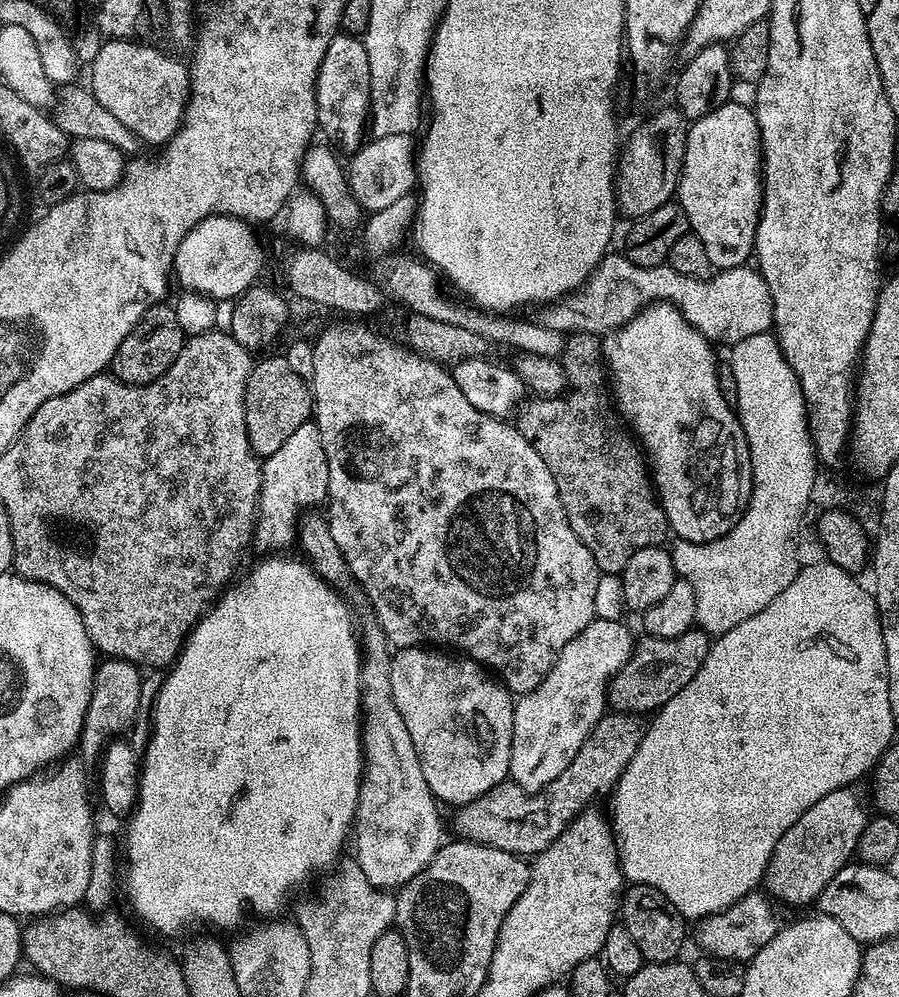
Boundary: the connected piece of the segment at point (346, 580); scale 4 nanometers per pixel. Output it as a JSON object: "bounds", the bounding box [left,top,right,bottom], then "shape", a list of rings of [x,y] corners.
{"bounds":[298,510,445,890],"shape":[[[308,510],[298,524],[298,544],[308,552],[317,574],[327,584],[342,590],[362,625],[362,663],[360,666],[360,707],[362,709],[362,739],[364,741],[364,777],[360,779],[360,793],[354,825],[354,859],[372,885],[381,890],[399,890],[410,878],[422,874],[445,839],[440,825],[436,795],[422,778],[422,766],[414,750],[414,741],[394,706],[390,690],[390,666],[393,653],[386,634],[376,623],[376,615],[368,595],[357,586],[356,579],[346,566],[346,558],[338,550],[330,535],[328,521],[318,510]]]}

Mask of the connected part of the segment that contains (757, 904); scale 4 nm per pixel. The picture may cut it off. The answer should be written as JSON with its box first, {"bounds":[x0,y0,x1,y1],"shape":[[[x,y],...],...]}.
{"bounds":[695,891,782,962],"shape":[[[763,891],[747,892],[738,902],[734,902],[734,906],[718,914],[705,916],[699,921],[695,925],[696,940],[709,956],[747,962],[755,958],[758,950],[762,950],[762,946],[766,946],[766,942],[770,942],[774,934],[780,932],[782,919],[780,920],[779,910],[781,911],[775,903],[770,902],[769,897]]]}

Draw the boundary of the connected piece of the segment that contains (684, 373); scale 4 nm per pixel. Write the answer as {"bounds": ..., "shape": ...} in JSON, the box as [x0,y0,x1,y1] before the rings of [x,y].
{"bounds":[602,302,752,544],"shape":[[[663,302],[649,304],[637,316],[630,318],[630,322],[609,332],[602,340],[602,360],[606,365],[607,375],[610,377],[611,391],[612,388],[616,391],[615,407],[617,404],[621,414],[628,419],[627,427],[634,433],[635,439],[646,457],[646,464],[650,469],[650,479],[656,489],[659,502],[664,508],[669,529],[679,539],[688,540],[691,544],[705,544],[714,538],[722,538],[722,534],[726,534],[735,526],[738,518],[742,518],[752,493],[752,467],[750,466],[750,450],[746,442],[746,434],[742,430],[740,418],[736,415],[733,405],[728,404],[726,398],[722,398],[722,390],[718,382],[718,364],[715,364],[716,356],[712,351],[714,351],[713,345],[694,326],[690,326],[690,322],[686,322],[684,315],[673,304]]]}

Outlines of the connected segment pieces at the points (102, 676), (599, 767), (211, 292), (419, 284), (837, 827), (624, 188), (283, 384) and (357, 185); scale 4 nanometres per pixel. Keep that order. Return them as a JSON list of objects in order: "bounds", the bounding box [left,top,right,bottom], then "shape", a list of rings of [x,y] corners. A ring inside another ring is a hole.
[{"bounds":[78,658,141,765],"shape":[[[104,658],[97,663],[90,694],[90,706],[86,710],[78,745],[78,752],[81,752],[79,755],[85,765],[95,765],[104,753],[104,747],[110,741],[129,731],[136,712],[139,710],[141,679],[141,669],[128,660]]]},{"bounds":[455,711,646,858],"shape":[[[609,711],[597,722],[596,728],[586,738],[586,742],[582,742],[582,750],[578,750],[574,762],[570,762],[570,766],[566,766],[566,770],[562,770],[562,774],[558,774],[554,782],[545,786],[543,792],[525,792],[523,788],[511,782],[494,786],[486,790],[482,798],[469,804],[459,805],[455,809],[455,835],[461,840],[473,840],[475,844],[485,844],[491,848],[506,850],[521,858],[535,858],[566,831],[575,816],[580,815],[589,806],[595,805],[592,803],[599,796],[607,797],[615,789],[626,766],[630,766],[630,758],[634,758],[634,750],[638,750],[644,737],[646,724],[645,721],[640,720],[643,719],[631,712]]]},{"bounds":[172,216,264,302],"shape":[[[208,216],[198,222],[184,235],[176,251],[172,263],[175,283],[217,302],[235,301],[261,279],[260,271],[264,268],[264,248],[251,228],[235,216]]]},{"bounds":[374,256,566,357],"shape":[[[400,256],[393,264],[380,264],[376,268],[374,281],[377,287],[381,288],[389,301],[397,300],[405,304],[409,313],[434,318],[443,324],[450,326],[462,326],[462,330],[471,330],[482,338],[491,341],[494,346],[509,344],[516,348],[519,353],[529,352],[530,354],[542,354],[543,356],[559,357],[566,347],[565,333],[558,330],[543,328],[538,322],[530,324],[526,320],[508,320],[507,315],[485,312],[468,302],[461,302],[459,299],[451,300],[448,296],[440,293],[436,285],[438,276],[427,263],[421,259],[411,260],[408,256]]]},{"bounds":[763,786,870,905],"shape":[[[852,786],[839,788],[826,794],[826,798],[818,798],[818,802],[814,802],[814,806],[782,834],[763,879],[767,895],[773,901],[781,905],[819,901],[830,878],[857,855],[856,847],[862,838],[862,830],[868,825],[870,812],[864,809],[864,800],[856,790]]]},{"bounds":[616,106,689,216],"shape":[[[669,106],[626,136],[616,162],[616,206],[623,215],[645,216],[677,195],[689,127],[679,108]]]},{"bounds":[244,354,314,458],"shape":[[[283,354],[257,359],[248,375],[244,409],[253,452],[260,458],[270,457],[286,438],[290,438],[290,434],[294,434],[294,430],[298,430],[298,426],[309,423],[314,412],[309,381],[298,378],[298,374],[290,370],[290,362],[286,362]]]},{"bounds":[346,134,416,213],"shape":[[[390,134],[387,138],[372,138],[351,153],[346,173],[349,190],[365,213],[381,212],[398,198],[413,191],[416,179],[416,154],[413,137],[409,134]]]}]

